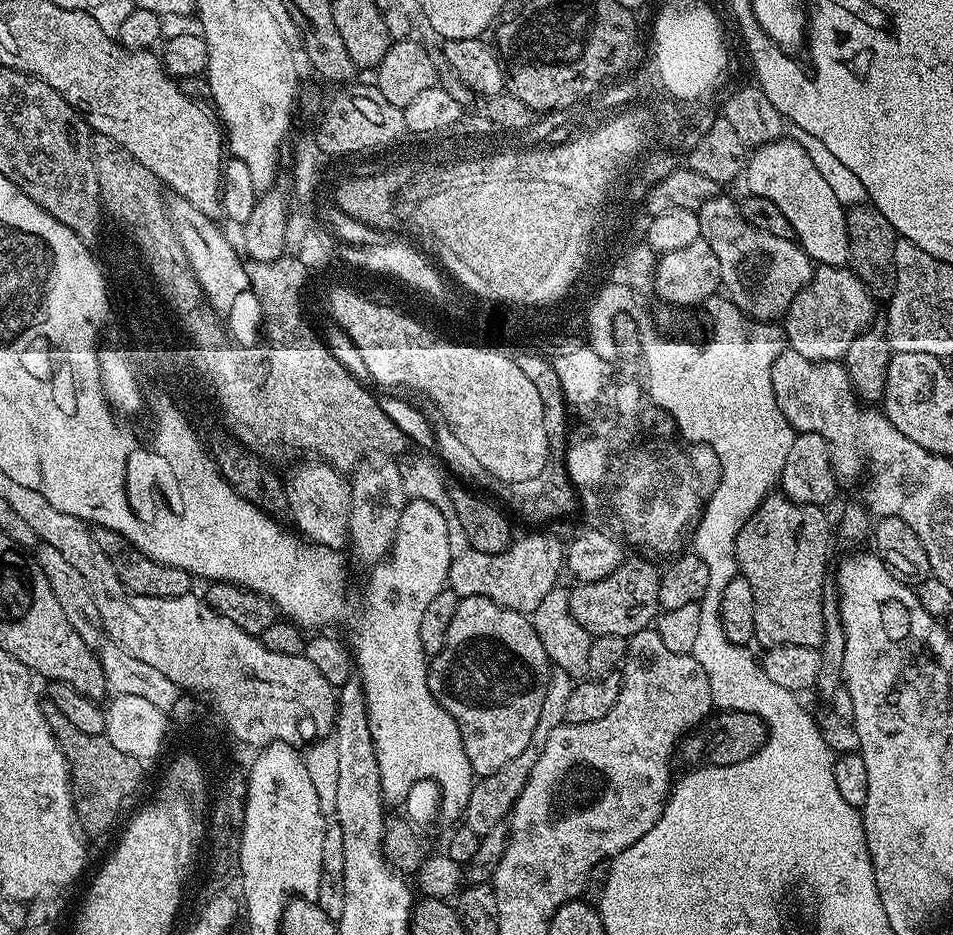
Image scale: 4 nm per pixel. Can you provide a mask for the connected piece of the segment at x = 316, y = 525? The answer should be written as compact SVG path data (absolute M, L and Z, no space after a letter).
M304 464L286 476L286 507L297 531L311 543L326 548L343 549L350 538L349 514L352 512L352 488L341 469L330 464Z

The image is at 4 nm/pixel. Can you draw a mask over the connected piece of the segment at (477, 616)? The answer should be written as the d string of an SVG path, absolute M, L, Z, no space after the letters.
M481 596L461 599L454 618L450 618L450 630L446 630L446 642L442 650L437 656L431 657L428 685L438 706L442 706L442 710L454 718L462 734L466 758L470 758L470 766L477 777L489 776L494 774L494 770L502 770L506 762L518 758L518 754L530 746L534 726L538 726L538 718L546 702L548 682L553 676L554 665L548 659L531 619L525 613L498 606L498 602Z

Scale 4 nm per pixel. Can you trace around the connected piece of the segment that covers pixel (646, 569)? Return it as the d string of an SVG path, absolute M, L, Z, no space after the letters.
M640 554L629 555L610 574L610 578L602 578L602 582L577 583L568 593L570 614L588 633L594 636L602 634L618 634L631 638L643 628L649 627L657 619L661 611L658 602L658 586L660 585L661 569L655 568L651 559Z

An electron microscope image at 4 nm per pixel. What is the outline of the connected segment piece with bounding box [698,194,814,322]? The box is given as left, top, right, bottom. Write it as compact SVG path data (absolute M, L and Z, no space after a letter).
M709 195L701 203L698 215L700 235L718 257L720 283L732 305L745 317L753 316L756 322L779 321L787 316L790 302L812 281L814 271L814 261L800 244L750 226L742 218L739 203L728 196Z

